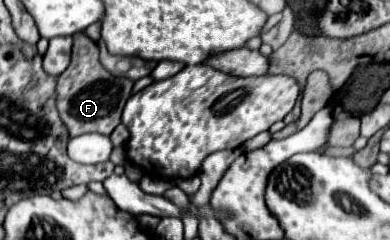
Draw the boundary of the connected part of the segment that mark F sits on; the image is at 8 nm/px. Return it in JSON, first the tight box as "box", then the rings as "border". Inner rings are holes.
{"box":[57,33,133,137],"border":[[[85,33],[73,35],[73,57],[71,65],[63,75],[57,77],[57,109],[71,137],[83,133],[111,135],[121,123],[121,111],[131,97],[133,81],[127,77],[111,75],[99,61],[99,47]]]}

